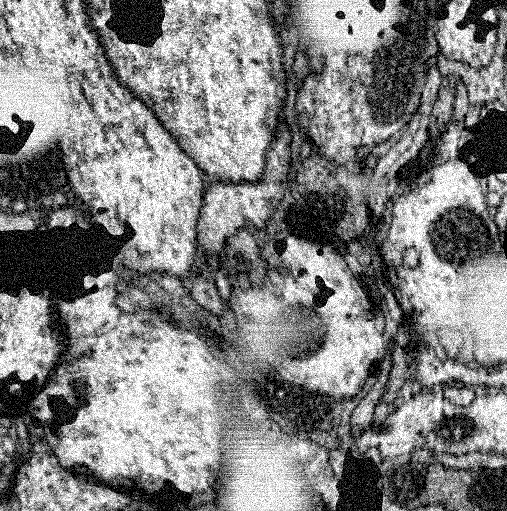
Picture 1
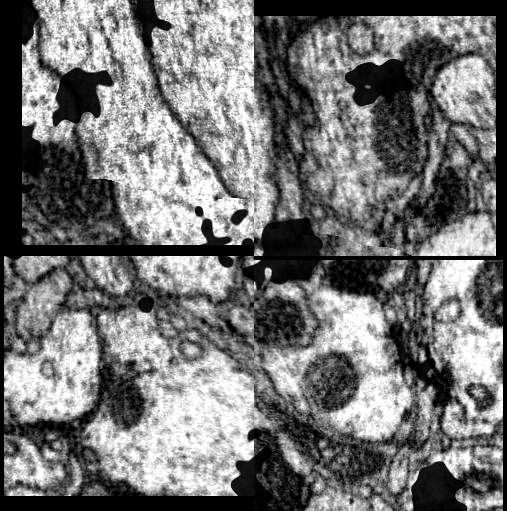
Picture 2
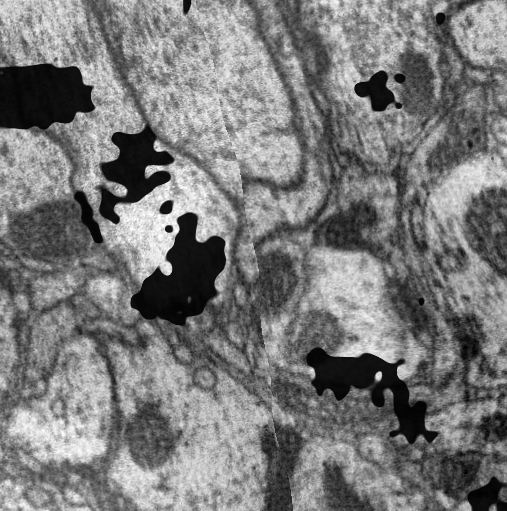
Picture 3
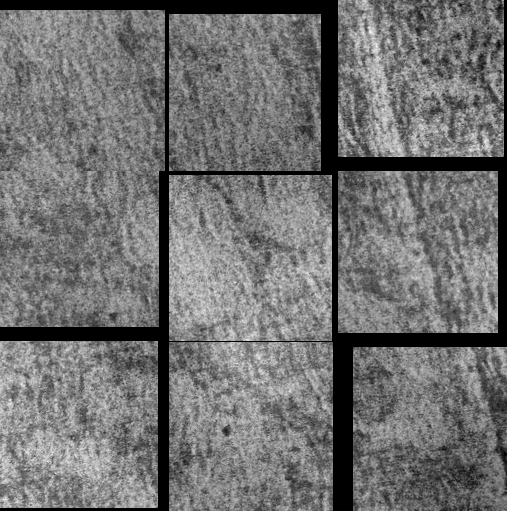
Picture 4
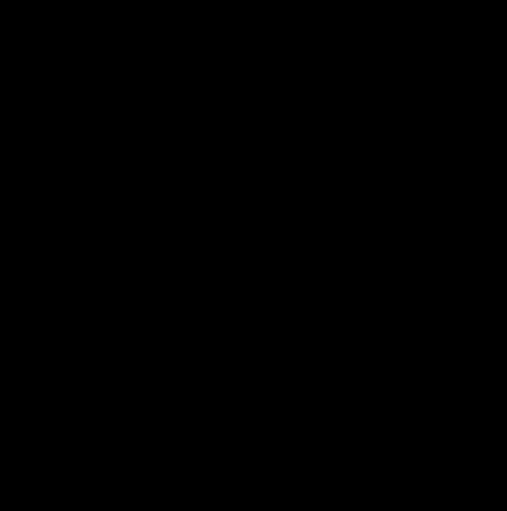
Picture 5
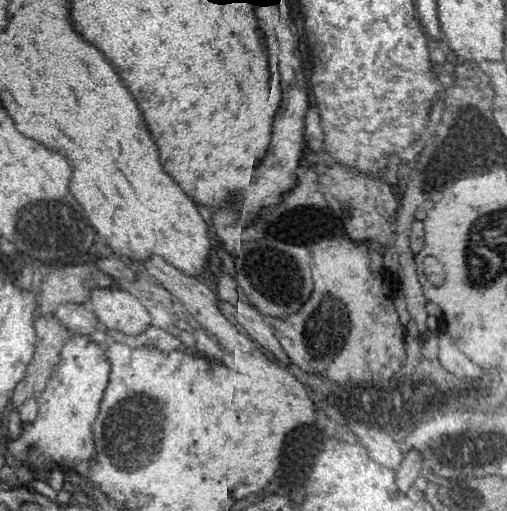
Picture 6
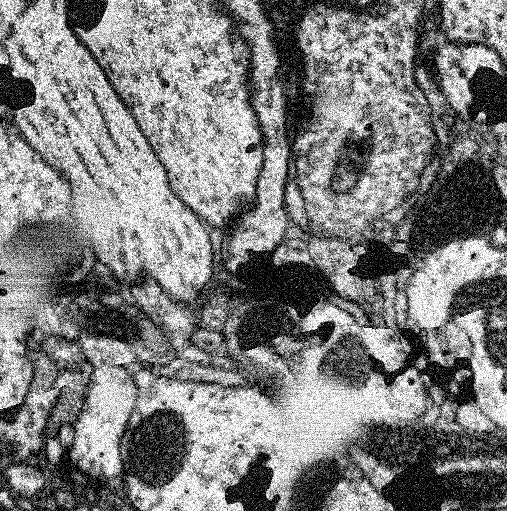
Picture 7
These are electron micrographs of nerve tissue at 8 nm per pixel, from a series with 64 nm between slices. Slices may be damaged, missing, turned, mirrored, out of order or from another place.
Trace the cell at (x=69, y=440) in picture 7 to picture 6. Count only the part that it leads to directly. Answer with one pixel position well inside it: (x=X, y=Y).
(x=29, y=413)

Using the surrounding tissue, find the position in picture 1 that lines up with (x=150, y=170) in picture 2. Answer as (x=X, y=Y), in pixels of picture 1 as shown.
(x=118, y=146)

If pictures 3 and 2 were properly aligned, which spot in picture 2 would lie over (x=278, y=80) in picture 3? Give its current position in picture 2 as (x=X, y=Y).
(x=264, y=123)

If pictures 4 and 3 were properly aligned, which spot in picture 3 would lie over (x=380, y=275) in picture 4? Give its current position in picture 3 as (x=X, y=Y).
(x=360, y=223)

